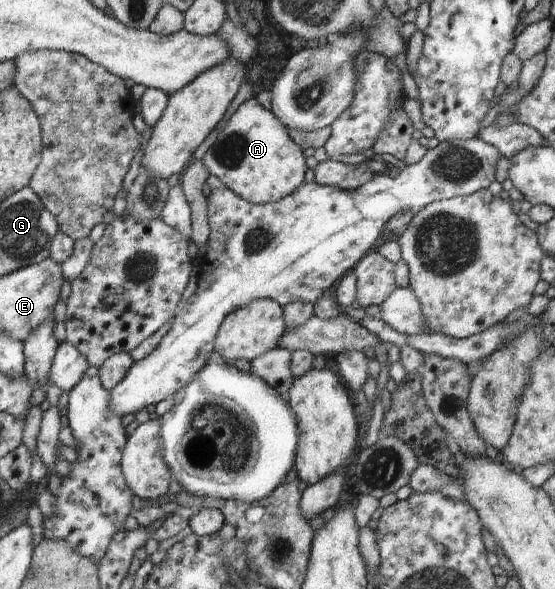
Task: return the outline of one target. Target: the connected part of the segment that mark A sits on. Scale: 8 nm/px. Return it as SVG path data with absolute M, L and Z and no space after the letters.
M256 97L243 102L232 116L223 122L226 126L216 129L217 136L210 139L211 145L203 155L202 161L208 173L216 176L237 196L254 205L266 205L293 194L305 182L308 167L302 148L287 134L287 127L272 112L265 109Z

